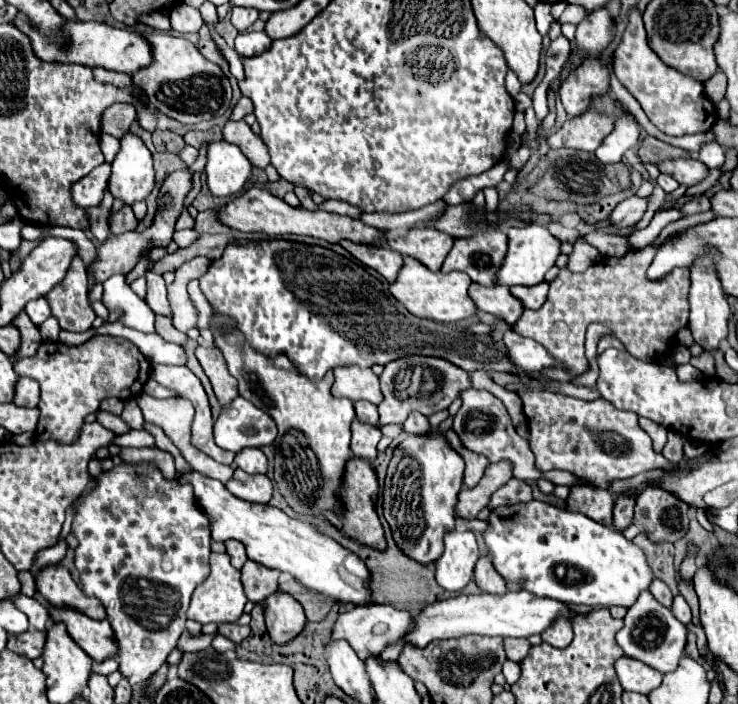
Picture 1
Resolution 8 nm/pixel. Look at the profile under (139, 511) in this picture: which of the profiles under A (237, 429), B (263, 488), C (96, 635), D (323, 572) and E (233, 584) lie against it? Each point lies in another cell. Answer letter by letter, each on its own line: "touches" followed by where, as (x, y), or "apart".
A: apart
B: apart
C: touches (113, 636)
D: touches (198, 503)
E: touches (199, 585)

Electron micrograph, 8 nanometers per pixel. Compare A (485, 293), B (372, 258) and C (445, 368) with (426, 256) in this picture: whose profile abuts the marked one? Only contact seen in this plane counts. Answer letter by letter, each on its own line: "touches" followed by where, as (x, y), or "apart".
A: apart
B: touches (394, 250)
C: apart

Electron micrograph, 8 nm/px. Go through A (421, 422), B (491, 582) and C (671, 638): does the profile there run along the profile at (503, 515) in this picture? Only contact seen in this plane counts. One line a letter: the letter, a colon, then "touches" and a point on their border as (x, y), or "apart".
A: apart
B: touches (495, 569)
C: touches (637, 598)

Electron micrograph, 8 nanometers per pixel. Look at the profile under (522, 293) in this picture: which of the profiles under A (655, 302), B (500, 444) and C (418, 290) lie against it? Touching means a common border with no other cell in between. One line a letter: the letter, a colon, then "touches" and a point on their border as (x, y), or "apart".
A: touches (544, 300)
B: apart
C: apart

